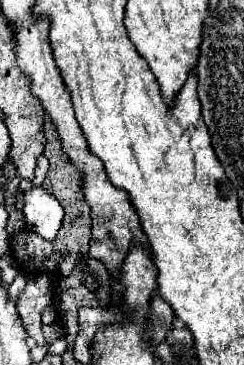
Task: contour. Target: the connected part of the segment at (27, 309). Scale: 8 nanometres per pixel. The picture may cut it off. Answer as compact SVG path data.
M38 275L34 279L28 279L26 289L18 297L18 313L22 317L24 329L28 335L38 343L44 345L46 339L42 335L42 311L52 303L52 293L54 293L54 281L50 275Z

